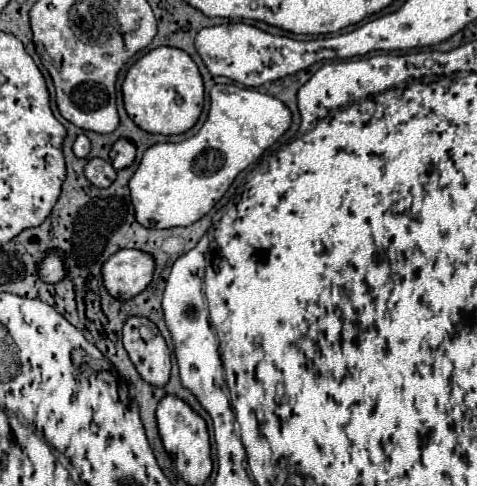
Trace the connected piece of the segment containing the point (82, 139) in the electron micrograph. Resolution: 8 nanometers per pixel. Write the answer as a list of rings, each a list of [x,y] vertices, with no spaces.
[[[80,134],[80,136],[76,138],[76,142],[74,142],[74,154],[76,154],[78,158],[86,158],[88,152],[90,152],[90,140],[88,140],[84,134]]]

